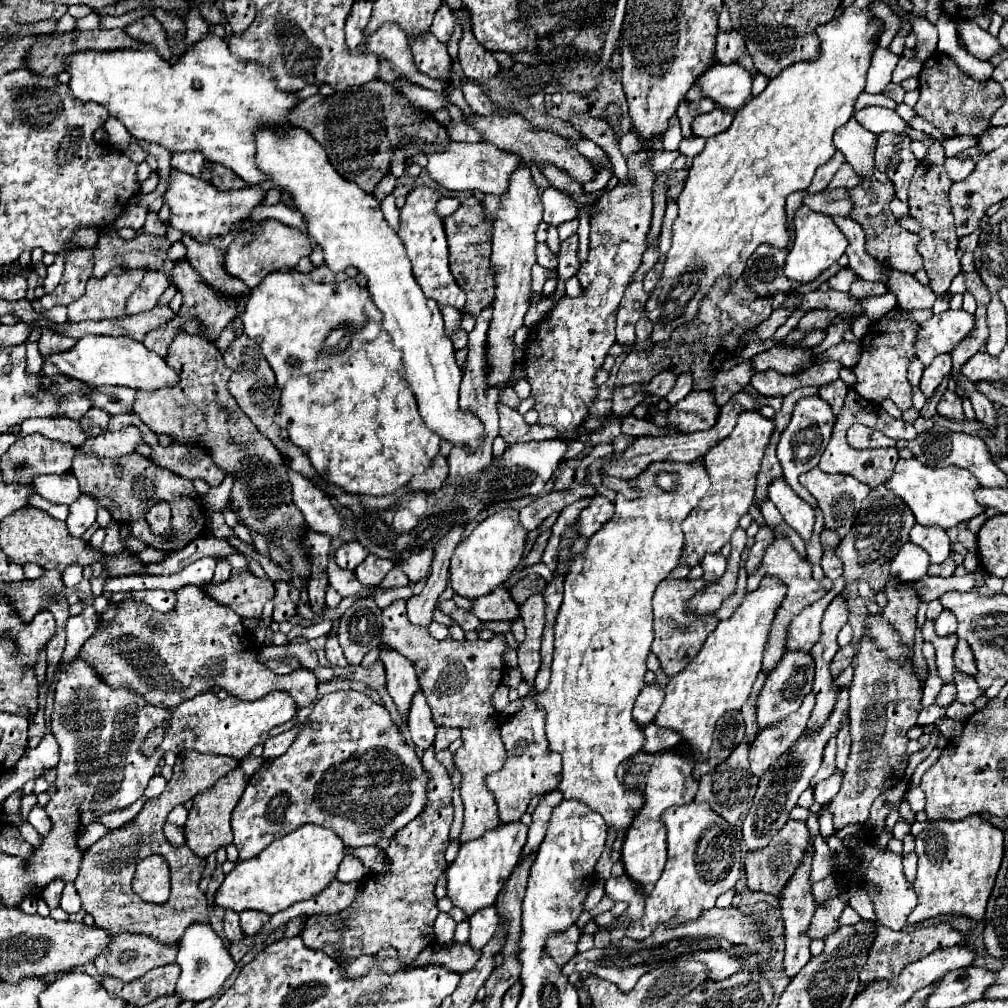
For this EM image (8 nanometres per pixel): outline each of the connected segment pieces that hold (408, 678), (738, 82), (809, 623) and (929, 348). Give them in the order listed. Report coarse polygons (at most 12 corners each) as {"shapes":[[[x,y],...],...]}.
{"shapes":[[[391,648],[379,658],[387,692],[407,716],[419,686],[413,662]],[[713,64],[695,86],[719,108],[739,110],[751,96],[751,74]],[[844,578],[789,624],[787,650],[809,652],[829,602],[844,589]],[[947,310],[919,324],[915,354],[927,366],[975,328]]]}

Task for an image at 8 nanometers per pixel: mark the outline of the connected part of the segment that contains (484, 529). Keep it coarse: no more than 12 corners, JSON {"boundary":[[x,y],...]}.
{"boundary":[[517,510],[479,522],[453,552],[451,580],[473,600],[521,564]]}

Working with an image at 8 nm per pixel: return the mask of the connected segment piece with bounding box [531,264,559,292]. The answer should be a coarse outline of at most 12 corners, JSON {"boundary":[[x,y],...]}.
{"boundary":[[535,264],[531,268],[531,290],[543,292],[547,278],[559,278],[557,270]]}

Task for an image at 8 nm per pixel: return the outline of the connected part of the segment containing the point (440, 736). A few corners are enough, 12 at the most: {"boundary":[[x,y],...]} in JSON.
{"boundary":[[437,728],[433,746],[445,750],[461,736],[459,728]]}

